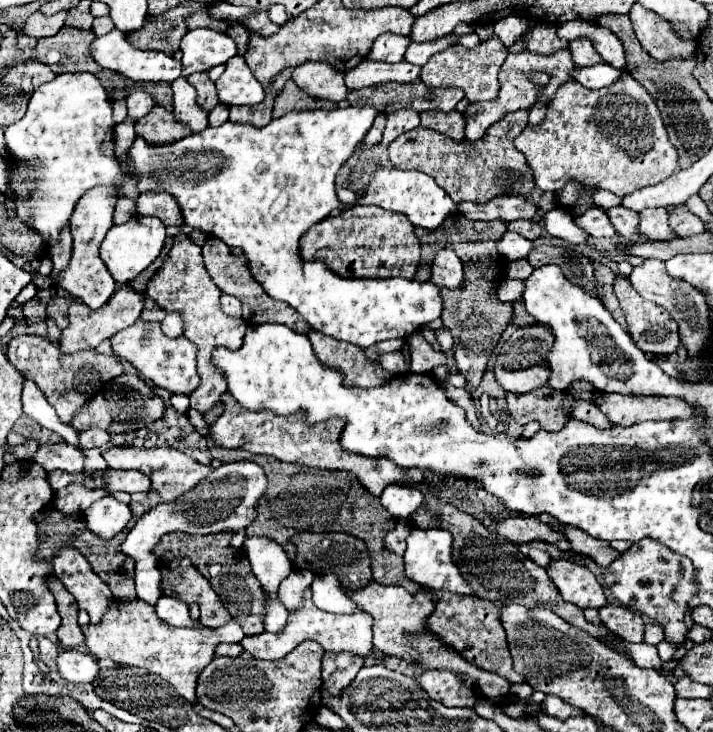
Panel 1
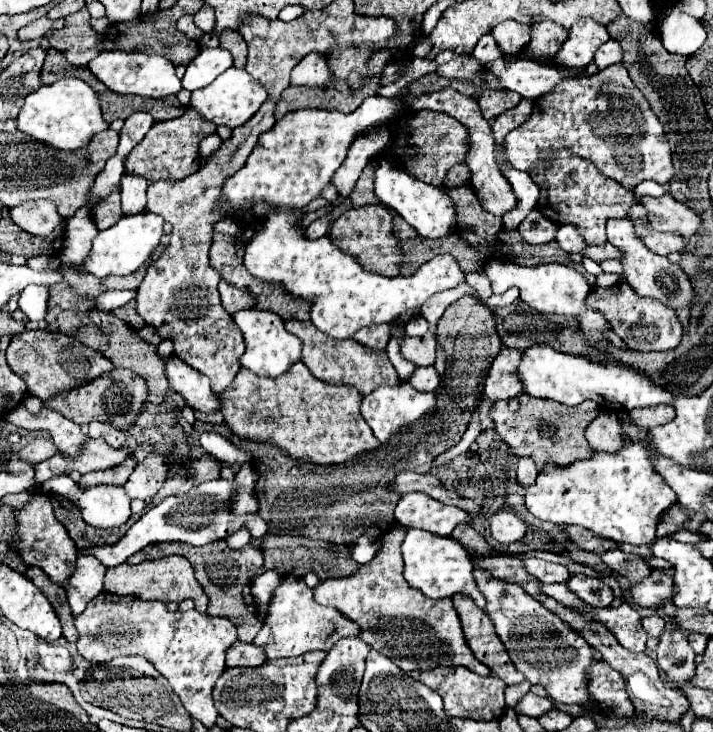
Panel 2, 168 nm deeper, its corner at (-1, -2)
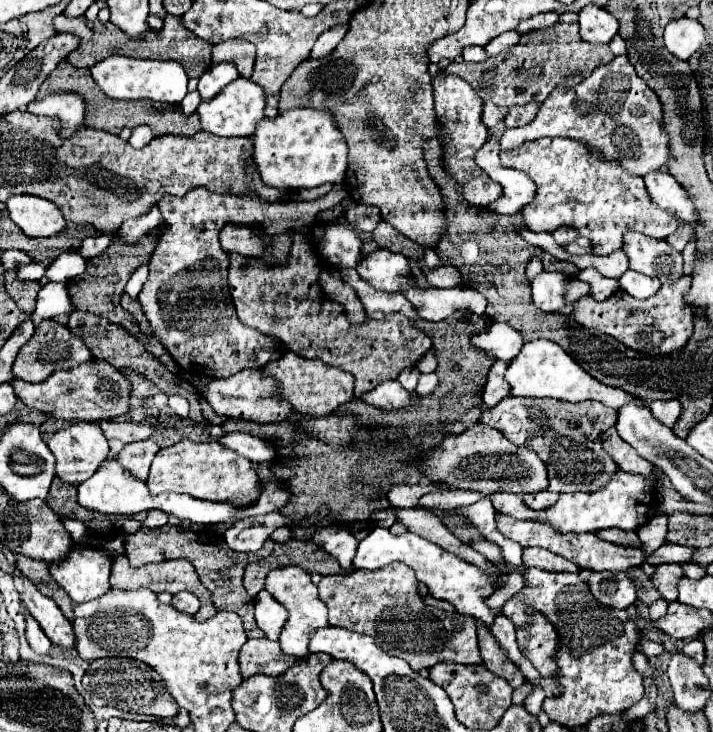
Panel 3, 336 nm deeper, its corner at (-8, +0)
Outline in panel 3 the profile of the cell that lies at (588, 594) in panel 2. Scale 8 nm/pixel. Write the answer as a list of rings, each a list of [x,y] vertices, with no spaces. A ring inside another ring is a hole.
[[[592,572],[588,584],[592,594],[610,608],[626,610],[636,602],[636,586],[626,572]]]

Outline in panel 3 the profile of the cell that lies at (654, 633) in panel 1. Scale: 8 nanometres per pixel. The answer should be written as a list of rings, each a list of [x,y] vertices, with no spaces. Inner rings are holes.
[[[664,598],[656,600],[656,602],[648,608],[648,624],[650,624],[650,622],[660,620],[662,616],[666,616],[666,608],[668,608],[668,602],[666,602]]]

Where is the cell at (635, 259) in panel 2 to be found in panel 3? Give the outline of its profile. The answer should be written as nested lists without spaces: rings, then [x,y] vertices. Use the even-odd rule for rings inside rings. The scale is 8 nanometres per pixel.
[[[630,230],[624,234],[622,250],[630,260],[630,268],[636,272],[654,276],[660,282],[674,282],[682,276],[682,254],[666,240],[656,240]]]

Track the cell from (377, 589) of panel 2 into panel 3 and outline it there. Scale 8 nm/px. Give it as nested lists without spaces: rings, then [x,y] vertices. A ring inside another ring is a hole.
[[[392,562],[380,570],[356,570],[352,574],[324,576],[318,584],[320,600],[328,606],[328,624],[362,632],[374,638],[380,648],[410,664],[412,670],[432,668],[438,662],[482,664],[476,622],[472,616],[458,612],[446,614],[434,608],[434,614],[420,614],[426,610],[418,590],[414,572],[400,562]]]

